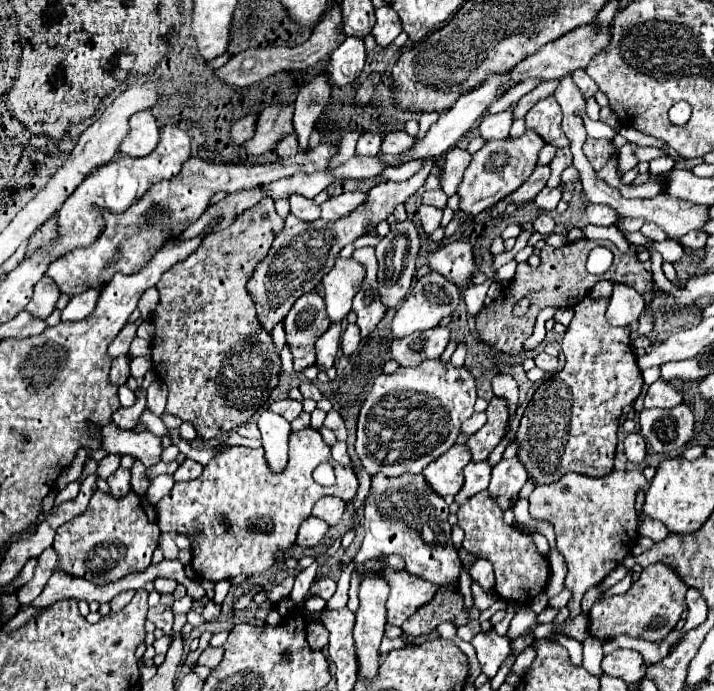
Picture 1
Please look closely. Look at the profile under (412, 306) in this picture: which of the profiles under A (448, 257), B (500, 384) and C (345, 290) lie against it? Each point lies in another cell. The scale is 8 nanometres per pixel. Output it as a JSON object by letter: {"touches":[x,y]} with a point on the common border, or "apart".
{"A":{"touches":[446,278]},"B":"apart","C":"apart"}

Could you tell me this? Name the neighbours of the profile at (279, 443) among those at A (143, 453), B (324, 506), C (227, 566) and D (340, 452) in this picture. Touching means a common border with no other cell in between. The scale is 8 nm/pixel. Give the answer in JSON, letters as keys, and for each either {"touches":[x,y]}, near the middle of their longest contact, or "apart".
{"A":"apart","B":"apart","C":{"touches":[287,454]},"D":"apart"}

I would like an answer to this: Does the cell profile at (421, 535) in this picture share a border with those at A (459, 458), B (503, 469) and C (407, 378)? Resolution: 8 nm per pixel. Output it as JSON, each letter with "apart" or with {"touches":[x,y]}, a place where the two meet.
{"A":{"touches":[430,486]},"B":"apart","C":{"touches":[396,476]}}

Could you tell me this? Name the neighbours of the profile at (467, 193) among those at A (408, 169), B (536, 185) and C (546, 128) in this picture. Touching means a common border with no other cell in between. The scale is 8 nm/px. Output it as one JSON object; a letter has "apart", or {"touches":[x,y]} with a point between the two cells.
{"A":"apart","B":{"touches":[522,184]},"C":{"touches":[537,134]}}

